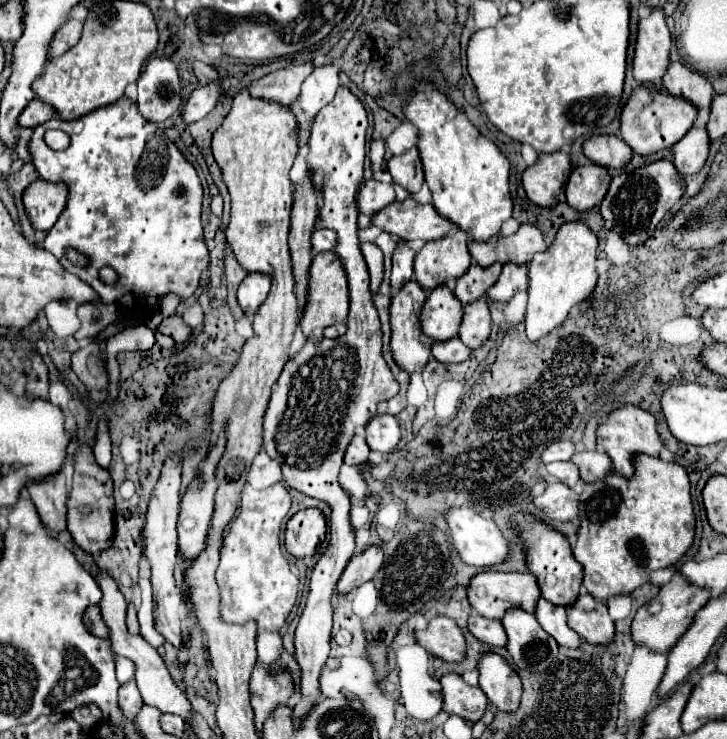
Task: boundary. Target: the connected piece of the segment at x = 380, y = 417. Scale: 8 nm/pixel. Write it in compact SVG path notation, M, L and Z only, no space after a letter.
M376 414L366 424L366 442L370 450L378 450L382 454L392 452L400 442L400 426L398 420L390 414Z

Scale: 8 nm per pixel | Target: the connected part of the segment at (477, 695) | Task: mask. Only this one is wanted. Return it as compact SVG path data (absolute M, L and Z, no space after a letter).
M444 674L440 678L444 692L444 712L462 716L470 722L480 720L486 710L488 698L478 686L470 686L460 674Z

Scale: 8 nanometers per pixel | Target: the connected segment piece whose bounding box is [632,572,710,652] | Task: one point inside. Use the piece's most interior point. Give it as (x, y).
(659, 623)

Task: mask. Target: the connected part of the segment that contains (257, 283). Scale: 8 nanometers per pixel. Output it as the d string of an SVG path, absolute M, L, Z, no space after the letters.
M248 274L242 280L242 284L238 286L238 292L236 292L236 300L238 300L242 312L248 314L248 316L254 316L258 306L266 300L268 290L270 290L268 276L264 276L264 274Z

